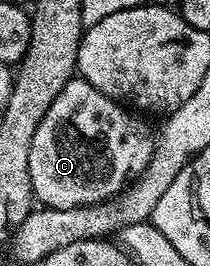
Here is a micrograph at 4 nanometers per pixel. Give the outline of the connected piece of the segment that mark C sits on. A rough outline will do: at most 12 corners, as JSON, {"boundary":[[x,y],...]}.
{"boundary":[[73,77],[30,141],[44,207],[120,194],[157,136]]}

